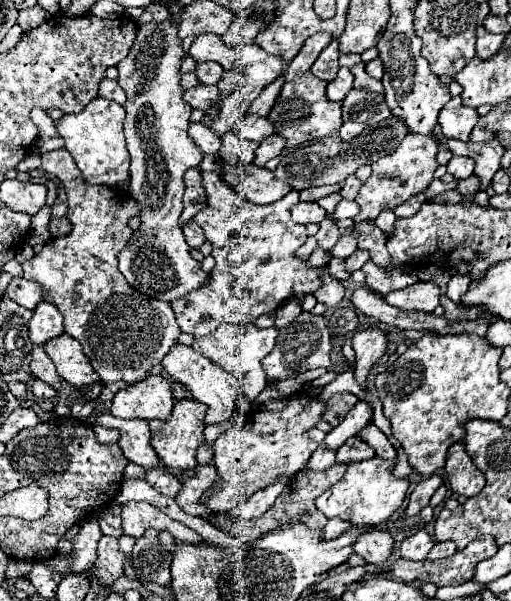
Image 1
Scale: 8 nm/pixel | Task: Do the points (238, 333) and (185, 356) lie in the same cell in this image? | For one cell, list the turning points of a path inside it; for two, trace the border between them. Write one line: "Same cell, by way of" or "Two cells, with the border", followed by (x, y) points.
Two cells, with the border (192, 346), (195, 351), (204, 354), (214, 364), (221, 366), (226, 372), (232, 374), (240, 385), (241, 395)

